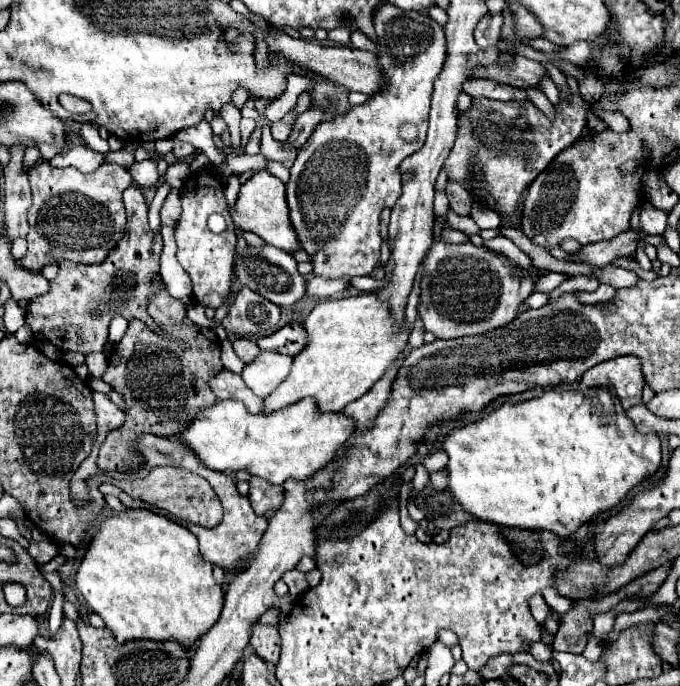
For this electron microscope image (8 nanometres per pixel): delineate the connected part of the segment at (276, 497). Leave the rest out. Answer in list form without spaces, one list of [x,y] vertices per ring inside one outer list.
[[[251,477],[249,481],[249,501],[257,515],[265,515],[271,509],[279,509],[283,503],[285,489],[279,485],[271,485],[259,477]]]

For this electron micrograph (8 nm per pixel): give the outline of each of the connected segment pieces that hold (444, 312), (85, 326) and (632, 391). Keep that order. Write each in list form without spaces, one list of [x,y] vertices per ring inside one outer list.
[[[435,241],[431,249],[427,251],[427,257],[423,261],[423,277],[421,277],[421,295],[419,295],[419,305],[417,313],[419,319],[423,321],[423,327],[431,333],[435,333],[437,339],[455,339],[455,337],[465,337],[465,335],[481,335],[485,331],[497,329],[507,325],[517,309],[523,305],[523,299],[533,293],[533,281],[527,271],[519,269],[515,263],[511,263],[505,255],[499,255],[495,251],[475,247],[473,243],[443,243]]]
[[[131,185],[123,193],[123,204],[127,211],[127,229],[123,241],[109,253],[109,257],[99,265],[83,265],[83,263],[61,263],[59,275],[55,281],[51,281],[51,287],[45,295],[39,295],[29,301],[27,305],[27,323],[31,325],[33,333],[43,333],[47,339],[51,339],[61,351],[103,351],[107,341],[107,327],[113,315],[123,315],[125,319],[141,319],[145,325],[155,329],[159,337],[167,337],[167,331],[159,329],[159,325],[149,317],[147,313],[147,295],[153,291],[151,277],[159,273],[159,257],[161,257],[161,235],[151,231],[147,225],[147,201],[137,185]]]
[[[629,355],[603,361],[591,367],[579,381],[579,389],[605,387],[605,385],[611,385],[615,389],[615,395],[619,397],[623,409],[641,405],[643,403],[641,391],[645,385],[645,377],[639,359],[635,355]]]

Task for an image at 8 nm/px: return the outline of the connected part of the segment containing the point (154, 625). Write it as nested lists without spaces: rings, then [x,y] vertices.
[[[125,509],[99,523],[79,563],[75,587],[87,607],[105,621],[105,627],[119,643],[129,639],[163,641],[171,637],[179,643],[183,641],[183,645],[195,645],[219,619],[223,607],[223,591],[215,583],[211,571],[213,565],[201,559],[197,539],[187,527],[147,509]]]

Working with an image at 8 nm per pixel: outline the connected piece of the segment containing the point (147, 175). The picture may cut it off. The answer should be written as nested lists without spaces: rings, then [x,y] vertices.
[[[149,159],[133,163],[133,165],[129,167],[129,173],[133,175],[133,179],[135,179],[135,183],[137,183],[139,187],[151,187],[151,185],[155,185],[157,179],[159,179],[155,161],[149,161]]]

